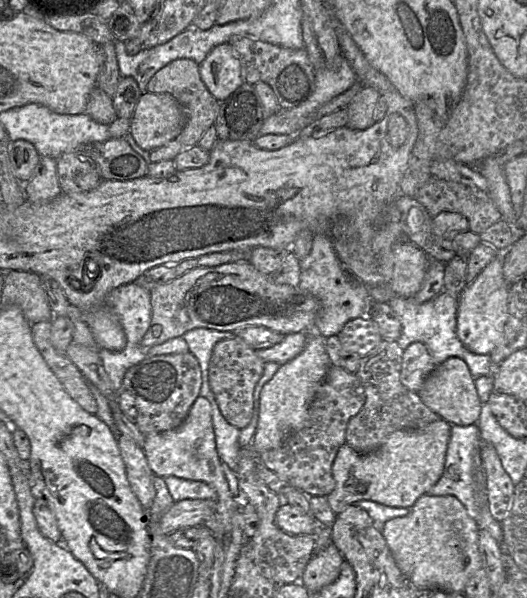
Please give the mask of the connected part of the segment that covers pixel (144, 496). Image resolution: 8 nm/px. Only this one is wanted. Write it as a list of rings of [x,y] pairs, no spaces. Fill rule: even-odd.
[[[119,433],[117,442],[125,464],[130,487],[142,507],[148,511],[156,494],[153,483],[155,474],[148,464],[143,449],[134,441]]]

